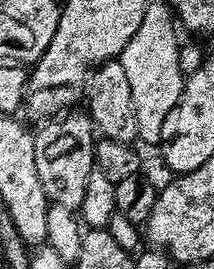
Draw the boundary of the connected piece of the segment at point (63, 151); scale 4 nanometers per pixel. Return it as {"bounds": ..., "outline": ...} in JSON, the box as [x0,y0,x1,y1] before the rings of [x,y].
{"bounds":[33,112,97,211],"outline":[[[64,112],[51,116],[40,130],[34,131],[33,160],[37,160],[37,180],[45,188],[48,203],[78,211],[85,197],[89,172],[95,169],[95,144],[97,141],[93,123],[86,113]]]}

